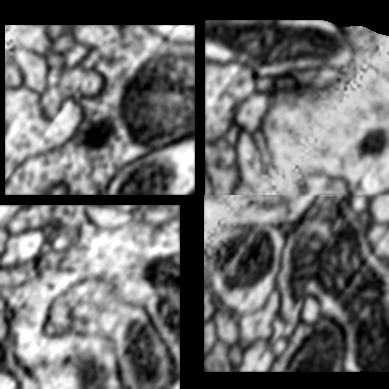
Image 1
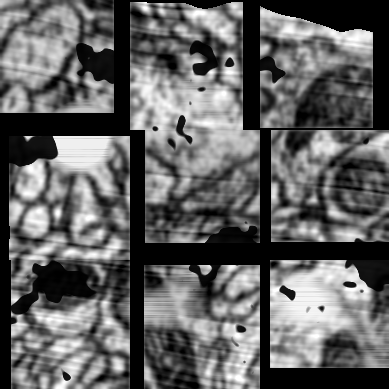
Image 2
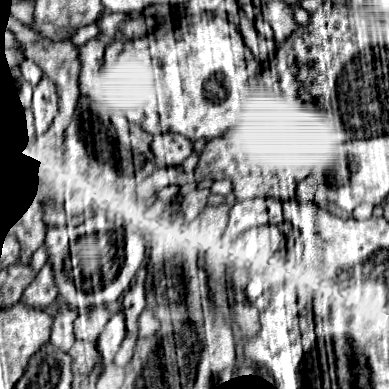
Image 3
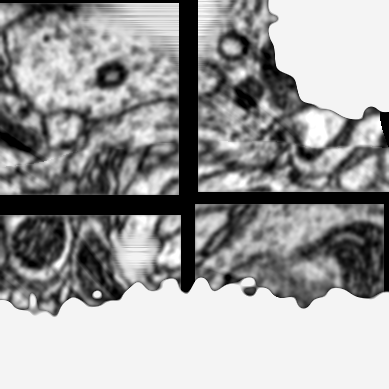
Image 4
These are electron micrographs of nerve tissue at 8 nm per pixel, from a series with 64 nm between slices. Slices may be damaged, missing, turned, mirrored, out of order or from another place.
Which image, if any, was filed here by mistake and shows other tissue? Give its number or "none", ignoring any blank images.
none

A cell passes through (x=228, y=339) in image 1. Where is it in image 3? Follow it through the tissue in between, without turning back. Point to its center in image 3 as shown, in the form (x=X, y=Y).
(x=89, y=326)

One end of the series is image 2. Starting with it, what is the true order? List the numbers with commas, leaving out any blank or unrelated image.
2, 1, 4, 3

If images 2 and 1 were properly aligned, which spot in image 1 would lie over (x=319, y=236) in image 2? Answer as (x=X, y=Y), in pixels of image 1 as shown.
(x=83, y=219)

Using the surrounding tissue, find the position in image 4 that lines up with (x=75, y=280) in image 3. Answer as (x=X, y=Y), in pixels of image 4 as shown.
(x=22, y=256)

